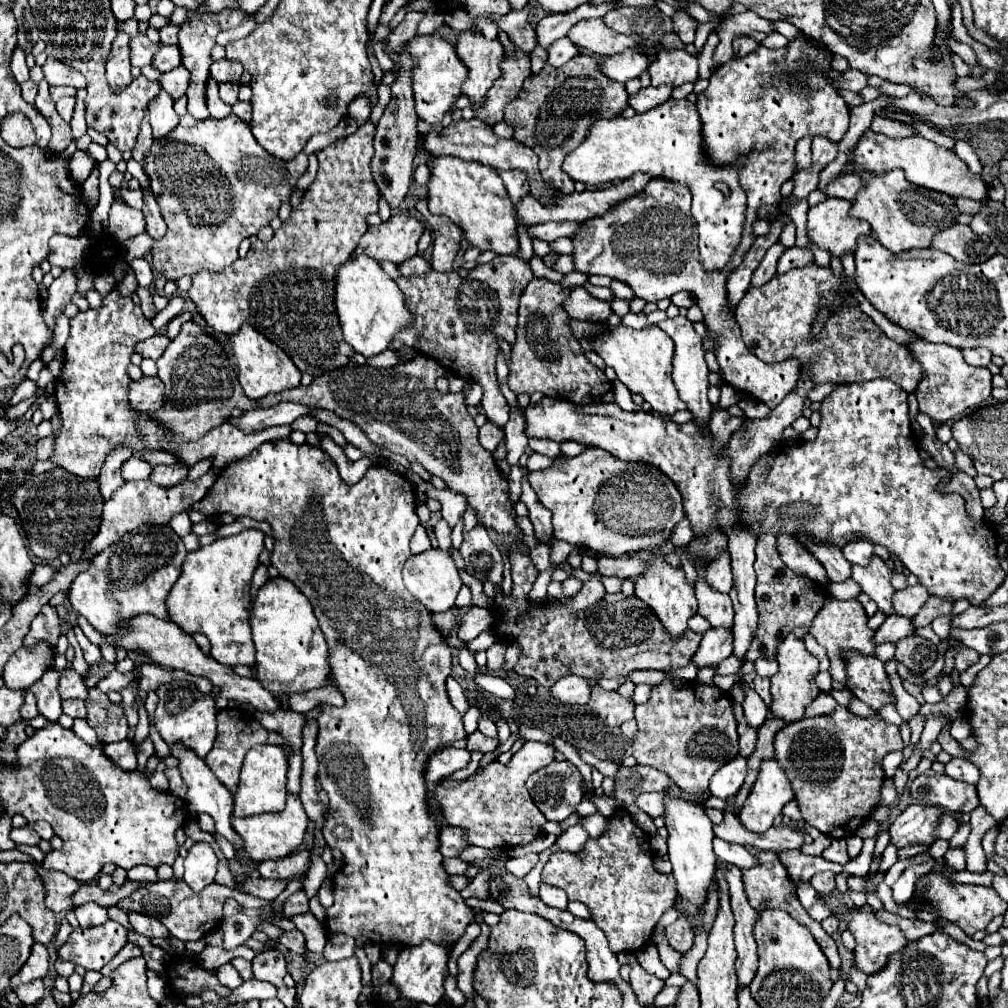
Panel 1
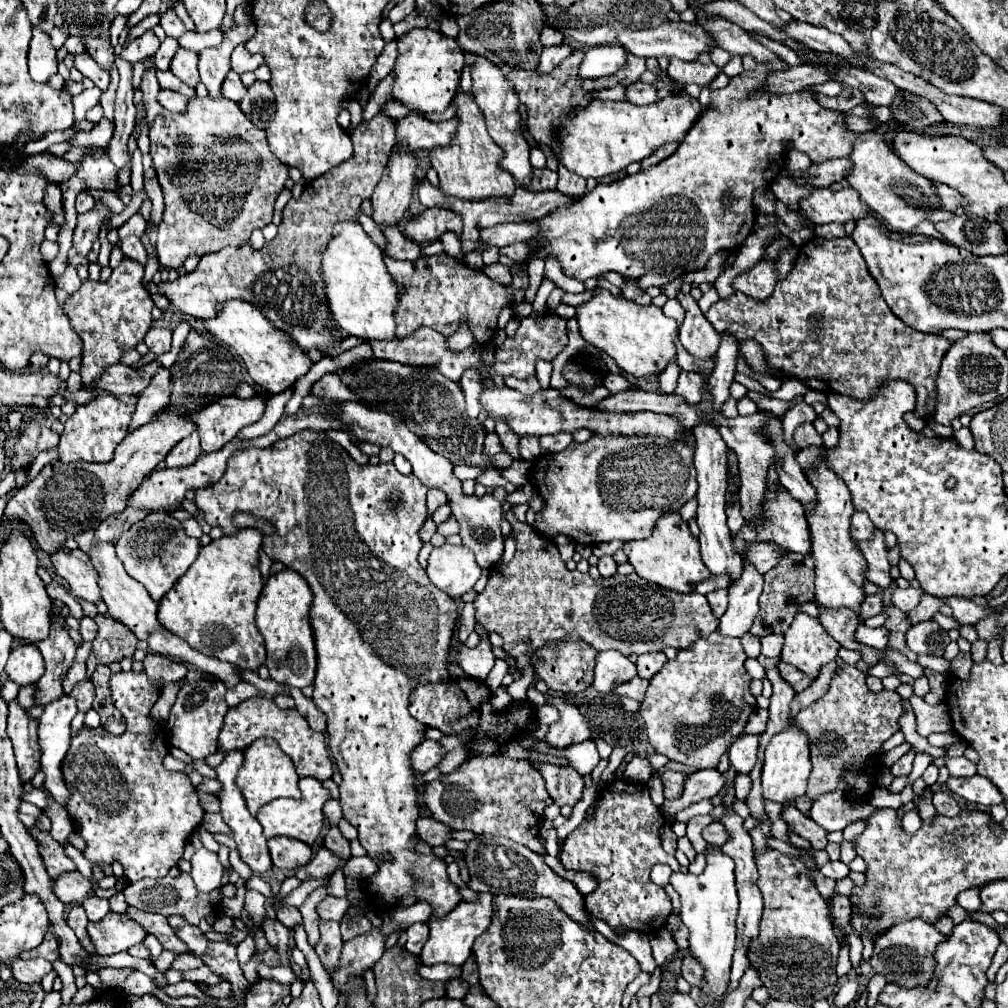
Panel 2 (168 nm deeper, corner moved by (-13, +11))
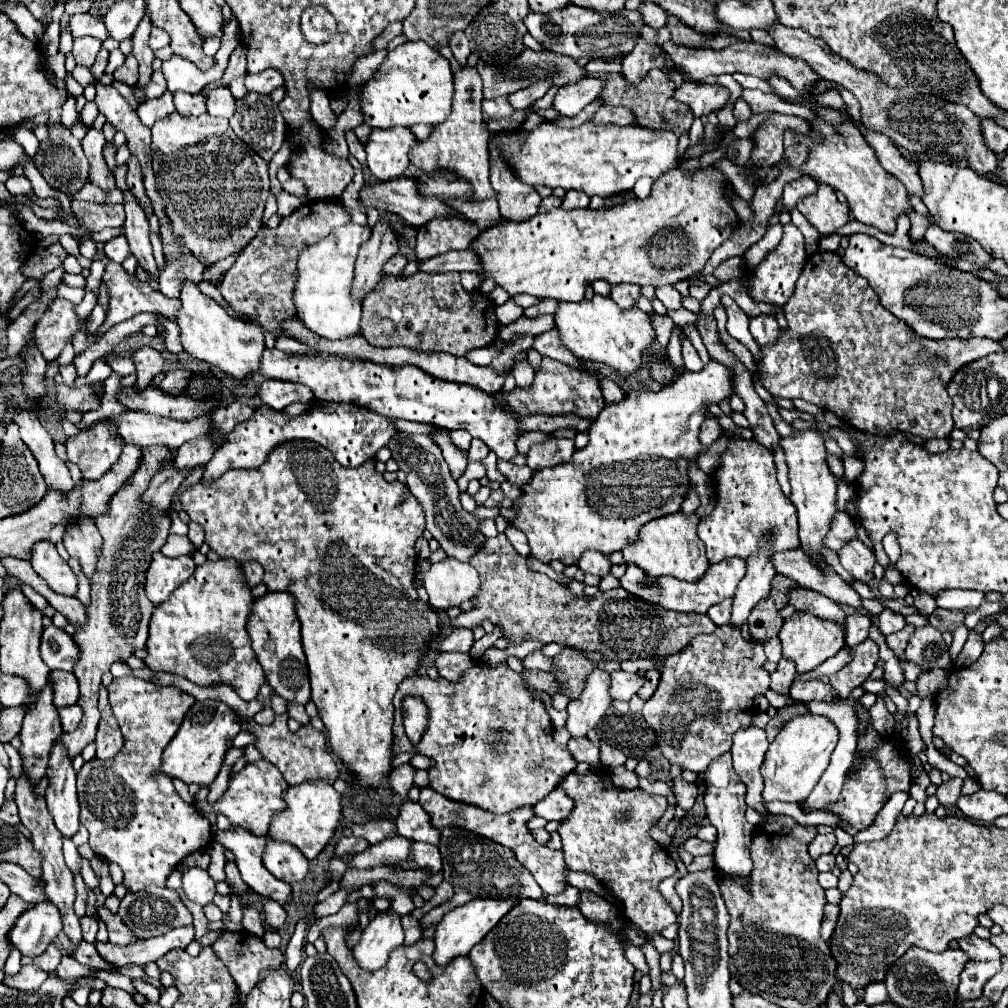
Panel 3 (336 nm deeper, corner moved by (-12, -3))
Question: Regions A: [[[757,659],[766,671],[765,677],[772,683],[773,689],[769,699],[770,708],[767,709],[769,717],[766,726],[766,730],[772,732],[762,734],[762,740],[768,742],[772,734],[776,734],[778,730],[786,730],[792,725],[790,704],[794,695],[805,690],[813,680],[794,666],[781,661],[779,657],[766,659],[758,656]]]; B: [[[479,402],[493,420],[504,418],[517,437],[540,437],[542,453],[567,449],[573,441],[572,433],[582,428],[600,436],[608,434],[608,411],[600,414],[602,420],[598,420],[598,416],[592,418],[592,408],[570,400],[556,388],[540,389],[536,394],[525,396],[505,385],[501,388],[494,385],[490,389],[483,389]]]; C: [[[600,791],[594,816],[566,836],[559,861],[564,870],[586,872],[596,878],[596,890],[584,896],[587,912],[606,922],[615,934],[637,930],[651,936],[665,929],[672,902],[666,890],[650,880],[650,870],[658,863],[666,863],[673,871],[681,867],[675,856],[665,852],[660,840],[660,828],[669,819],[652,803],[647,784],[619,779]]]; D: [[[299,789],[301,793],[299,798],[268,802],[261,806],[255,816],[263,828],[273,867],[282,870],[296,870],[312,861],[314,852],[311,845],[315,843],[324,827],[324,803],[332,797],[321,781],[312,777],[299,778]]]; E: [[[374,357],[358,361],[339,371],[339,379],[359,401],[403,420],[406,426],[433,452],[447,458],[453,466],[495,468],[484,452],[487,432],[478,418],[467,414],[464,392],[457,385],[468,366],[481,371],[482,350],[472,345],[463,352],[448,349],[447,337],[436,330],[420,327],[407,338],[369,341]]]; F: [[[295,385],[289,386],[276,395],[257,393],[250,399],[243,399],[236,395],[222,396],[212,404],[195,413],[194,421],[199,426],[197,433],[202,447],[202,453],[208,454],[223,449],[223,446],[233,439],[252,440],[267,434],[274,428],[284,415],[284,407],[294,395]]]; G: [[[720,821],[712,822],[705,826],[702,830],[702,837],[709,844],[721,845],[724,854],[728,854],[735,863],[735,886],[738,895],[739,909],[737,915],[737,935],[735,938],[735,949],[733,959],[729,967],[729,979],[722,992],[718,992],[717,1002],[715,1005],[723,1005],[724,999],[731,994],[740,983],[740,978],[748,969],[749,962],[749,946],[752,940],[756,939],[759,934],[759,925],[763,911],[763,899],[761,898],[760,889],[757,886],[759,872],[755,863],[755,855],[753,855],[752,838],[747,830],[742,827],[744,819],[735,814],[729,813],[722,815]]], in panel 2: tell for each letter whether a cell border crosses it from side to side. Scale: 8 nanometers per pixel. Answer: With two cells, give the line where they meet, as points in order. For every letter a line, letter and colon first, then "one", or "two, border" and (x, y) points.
A: two, border (780, 661), (776, 664), (779, 675), (797, 692)
B: two, border (571, 433), (558, 432), (544, 434), (540, 437)
C: one
D: two, border (267, 841), (283, 835), (299, 839), (310, 845)
E: two, border (374, 357), (387, 358), (409, 365), (433, 365), (446, 377), (457, 382)
F: two, border (268, 395), (266, 407), (260, 419), (241, 428), (235, 434), (235, 438)
G: two, border (721, 820), (730, 837), (721, 845)

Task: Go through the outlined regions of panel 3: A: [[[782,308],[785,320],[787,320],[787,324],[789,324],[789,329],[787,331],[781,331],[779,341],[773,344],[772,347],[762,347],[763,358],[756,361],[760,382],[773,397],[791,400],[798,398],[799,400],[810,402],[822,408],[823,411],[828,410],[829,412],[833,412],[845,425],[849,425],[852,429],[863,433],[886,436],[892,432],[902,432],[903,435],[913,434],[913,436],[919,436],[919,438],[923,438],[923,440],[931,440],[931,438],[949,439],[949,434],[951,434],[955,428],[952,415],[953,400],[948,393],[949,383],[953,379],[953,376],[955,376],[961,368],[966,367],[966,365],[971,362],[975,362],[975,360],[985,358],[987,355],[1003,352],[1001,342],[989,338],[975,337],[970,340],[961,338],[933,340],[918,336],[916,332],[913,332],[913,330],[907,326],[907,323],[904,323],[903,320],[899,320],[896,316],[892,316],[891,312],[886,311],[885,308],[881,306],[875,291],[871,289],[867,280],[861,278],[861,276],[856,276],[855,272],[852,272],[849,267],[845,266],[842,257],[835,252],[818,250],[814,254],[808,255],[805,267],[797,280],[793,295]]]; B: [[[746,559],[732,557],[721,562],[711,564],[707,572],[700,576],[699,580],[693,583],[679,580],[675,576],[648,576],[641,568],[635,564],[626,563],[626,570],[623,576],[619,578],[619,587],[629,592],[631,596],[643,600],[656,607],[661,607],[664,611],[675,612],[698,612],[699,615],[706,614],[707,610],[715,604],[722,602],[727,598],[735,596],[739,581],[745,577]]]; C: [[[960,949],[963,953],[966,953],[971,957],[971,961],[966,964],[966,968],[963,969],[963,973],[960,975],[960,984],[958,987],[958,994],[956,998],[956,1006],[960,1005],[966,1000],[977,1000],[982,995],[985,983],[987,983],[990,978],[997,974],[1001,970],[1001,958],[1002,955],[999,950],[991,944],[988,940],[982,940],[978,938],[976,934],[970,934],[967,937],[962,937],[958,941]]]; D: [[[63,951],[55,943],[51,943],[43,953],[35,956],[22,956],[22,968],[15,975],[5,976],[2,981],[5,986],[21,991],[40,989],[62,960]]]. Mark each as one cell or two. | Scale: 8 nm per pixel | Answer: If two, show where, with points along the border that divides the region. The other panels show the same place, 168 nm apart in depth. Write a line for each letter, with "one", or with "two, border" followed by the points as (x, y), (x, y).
A: one
B: one
C: one
D: two, border (22, 965), (34, 964), (48, 973)

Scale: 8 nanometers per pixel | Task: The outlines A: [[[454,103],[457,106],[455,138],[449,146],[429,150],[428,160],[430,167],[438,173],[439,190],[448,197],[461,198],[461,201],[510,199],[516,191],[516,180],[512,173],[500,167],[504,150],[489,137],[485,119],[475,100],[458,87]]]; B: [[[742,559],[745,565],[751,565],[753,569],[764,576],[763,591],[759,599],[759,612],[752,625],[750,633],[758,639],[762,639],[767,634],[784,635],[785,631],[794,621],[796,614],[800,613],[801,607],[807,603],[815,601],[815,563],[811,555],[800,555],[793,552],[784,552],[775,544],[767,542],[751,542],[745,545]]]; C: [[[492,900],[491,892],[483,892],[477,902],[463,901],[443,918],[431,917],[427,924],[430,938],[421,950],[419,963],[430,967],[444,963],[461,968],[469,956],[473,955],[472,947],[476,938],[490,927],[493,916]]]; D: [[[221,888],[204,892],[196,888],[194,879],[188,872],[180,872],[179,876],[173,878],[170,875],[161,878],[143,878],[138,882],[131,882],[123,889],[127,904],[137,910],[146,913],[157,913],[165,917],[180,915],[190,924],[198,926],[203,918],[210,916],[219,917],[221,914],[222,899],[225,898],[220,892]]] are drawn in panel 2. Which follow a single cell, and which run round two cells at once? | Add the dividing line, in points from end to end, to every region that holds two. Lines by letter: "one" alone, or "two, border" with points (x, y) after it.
A: one
B: two, border (784, 552), (777, 562), (763, 574)
C: one
D: one

